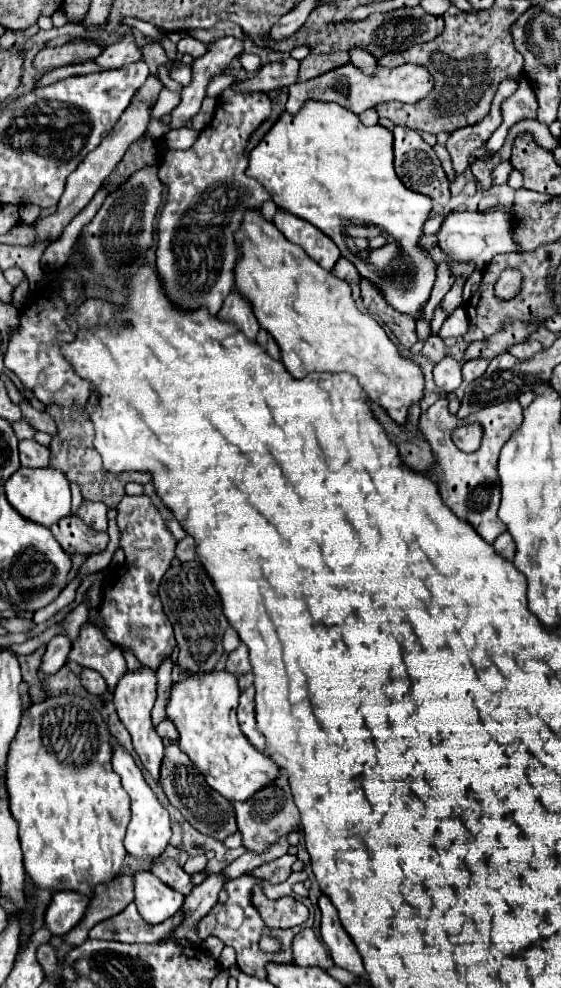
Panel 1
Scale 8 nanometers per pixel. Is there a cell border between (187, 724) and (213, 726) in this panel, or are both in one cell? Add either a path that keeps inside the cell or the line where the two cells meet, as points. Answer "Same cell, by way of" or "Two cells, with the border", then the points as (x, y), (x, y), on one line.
Same cell, by way of (200, 727)

